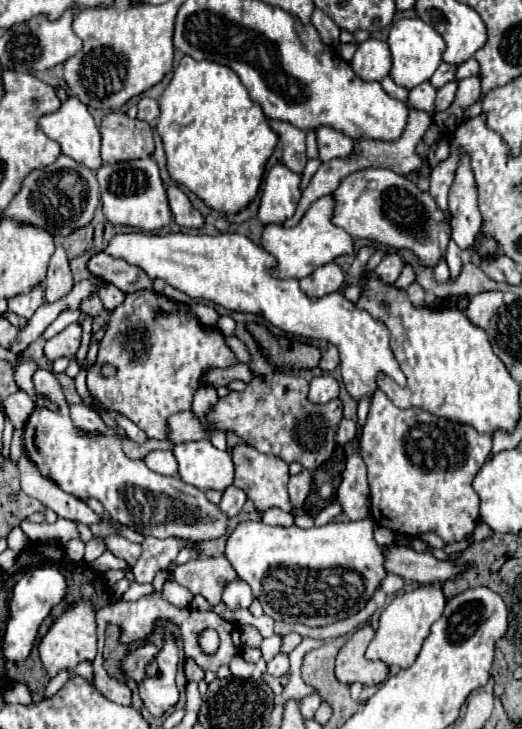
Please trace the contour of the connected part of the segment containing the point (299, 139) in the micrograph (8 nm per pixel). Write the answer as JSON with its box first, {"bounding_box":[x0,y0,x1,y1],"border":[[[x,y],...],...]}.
{"bounding_box":[269,121,307,173],"border":[[[269,121],[269,125],[279,135],[279,141],[283,145],[283,165],[293,173],[301,173],[307,163],[305,133],[285,121]]]}

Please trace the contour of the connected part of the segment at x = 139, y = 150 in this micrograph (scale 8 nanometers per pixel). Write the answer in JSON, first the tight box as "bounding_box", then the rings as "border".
{"bounding_box":[101,111,155,163],"border":[[[111,111],[101,125],[101,157],[105,163],[143,159],[155,151],[153,131],[145,121],[129,119],[121,111]]]}

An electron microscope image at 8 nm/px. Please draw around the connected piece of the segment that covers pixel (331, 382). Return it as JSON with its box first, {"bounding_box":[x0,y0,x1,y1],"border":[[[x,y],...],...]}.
{"bounding_box":[309,375,339,403],"border":[[[321,375],[311,381],[309,401],[311,403],[327,403],[339,395],[339,383],[331,375]]]}

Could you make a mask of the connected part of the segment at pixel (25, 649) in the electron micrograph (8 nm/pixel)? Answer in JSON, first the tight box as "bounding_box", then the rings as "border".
{"bounding_box":[3,567,67,663],"border":[[[55,567],[31,569],[23,575],[23,579],[15,585],[11,601],[9,601],[11,613],[9,613],[7,631],[3,637],[3,653],[7,659],[11,659],[15,663],[21,663],[27,659],[27,655],[31,653],[31,649],[35,645],[41,623],[51,613],[51,609],[57,607],[65,599],[65,595],[67,595],[67,581]]]}

